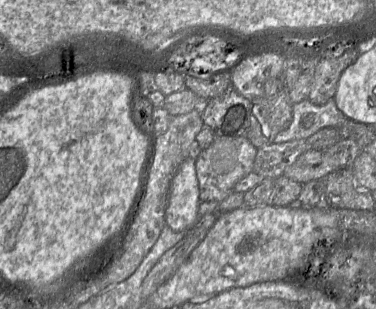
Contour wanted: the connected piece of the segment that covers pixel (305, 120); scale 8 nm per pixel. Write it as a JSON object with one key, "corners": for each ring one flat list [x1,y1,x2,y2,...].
{"corners":[[334,98,324,105,315,105,309,99,305,99,293,104,292,123,286,130,277,134,273,143,306,140,322,128,339,128,346,119]]}

